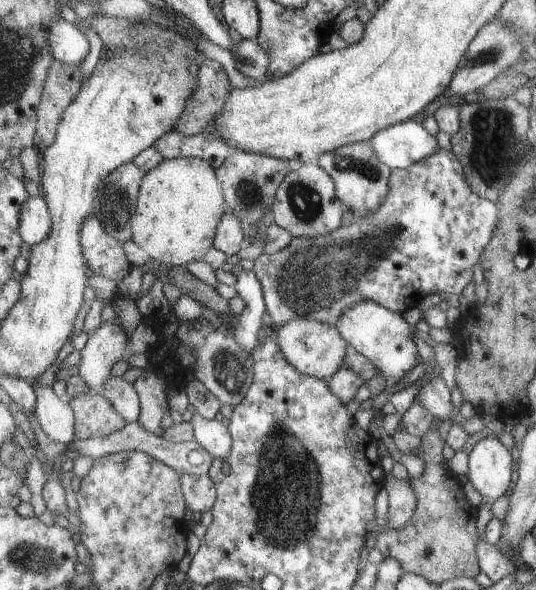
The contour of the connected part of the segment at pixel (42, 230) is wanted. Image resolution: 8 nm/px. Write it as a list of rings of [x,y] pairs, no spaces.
[[[42,193],[30,196],[21,210],[21,235],[24,242],[34,246],[50,236],[53,216]]]

